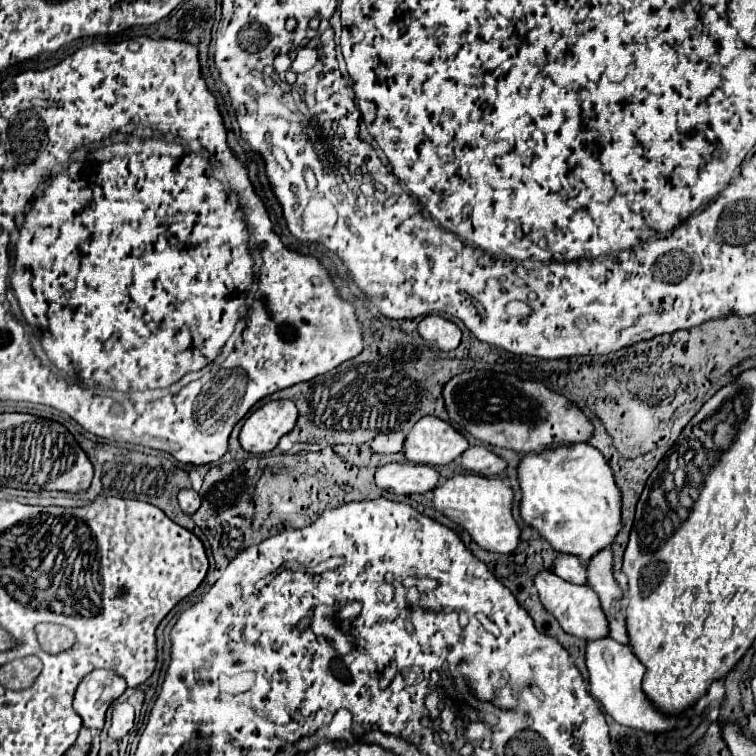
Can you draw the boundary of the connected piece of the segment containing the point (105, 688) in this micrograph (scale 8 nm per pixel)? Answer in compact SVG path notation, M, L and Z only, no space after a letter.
M96 669L88 673L74 695L74 711L82 719L82 727L102 729L106 709L126 691L126 681L114 671Z

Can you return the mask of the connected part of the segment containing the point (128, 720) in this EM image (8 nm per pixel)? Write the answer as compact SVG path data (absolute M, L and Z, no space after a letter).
M130 703L114 705L112 709L112 725L108 729L108 735L112 739L122 739L134 725L134 707Z

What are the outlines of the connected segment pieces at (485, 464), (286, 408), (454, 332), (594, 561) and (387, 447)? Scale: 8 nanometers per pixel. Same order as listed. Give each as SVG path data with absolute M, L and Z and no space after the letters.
M482 445L468 447L462 453L460 461L466 471L482 473L482 475L498 475L506 467L506 463L498 455L494 455L490 449L486 449Z
M290 399L268 401L244 421L238 437L242 449L248 453L272 451L280 437L294 427L296 417L296 405Z
M426 315L418 323L418 333L422 335L422 339L426 343L438 347L440 351L456 349L460 343L460 337L462 337L460 329L452 321L444 319L440 315Z
M610 547L598 551L586 565L588 585L598 593L602 611L608 619L610 637L618 643L628 643L626 639L626 619L622 615L622 589L616 585L612 577L612 551Z
M388 433L388 435L376 435L370 443L374 453L398 453L402 451L404 433Z

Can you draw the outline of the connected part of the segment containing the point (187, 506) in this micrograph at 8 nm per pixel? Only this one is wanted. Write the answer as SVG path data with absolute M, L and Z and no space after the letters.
M182 489L178 493L178 503L180 503L180 509L188 515L196 513L196 509L200 507L200 495L194 491L194 489Z

